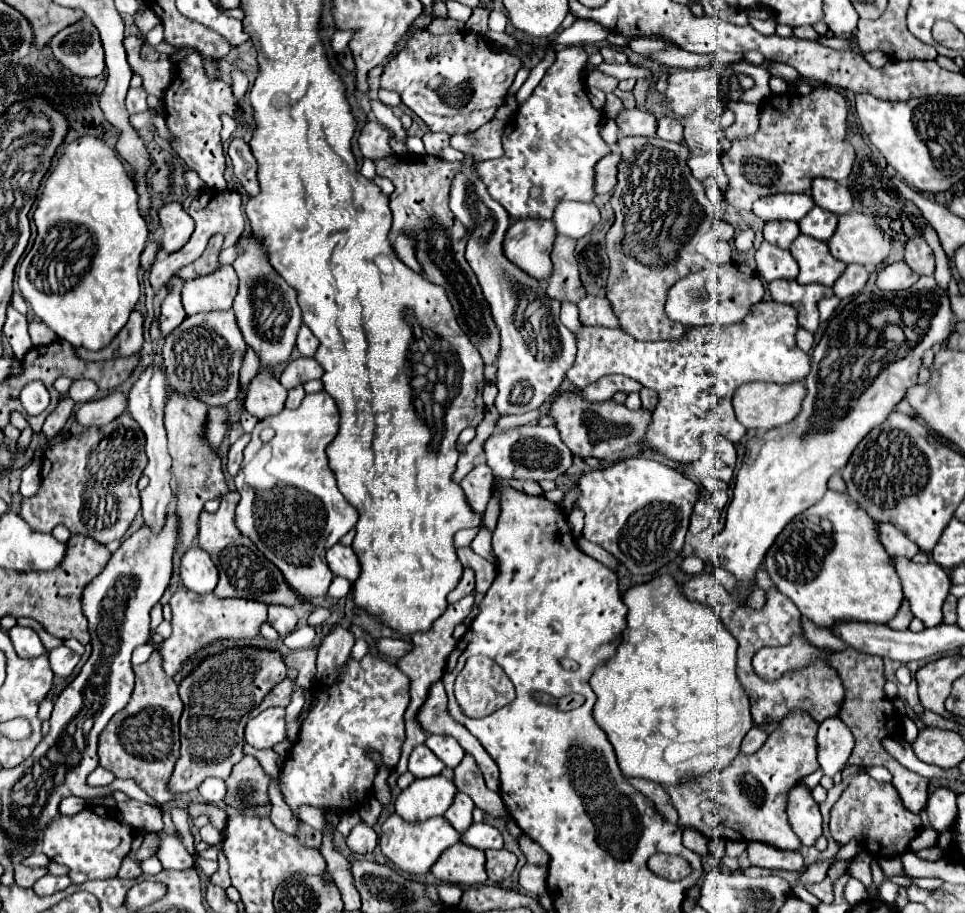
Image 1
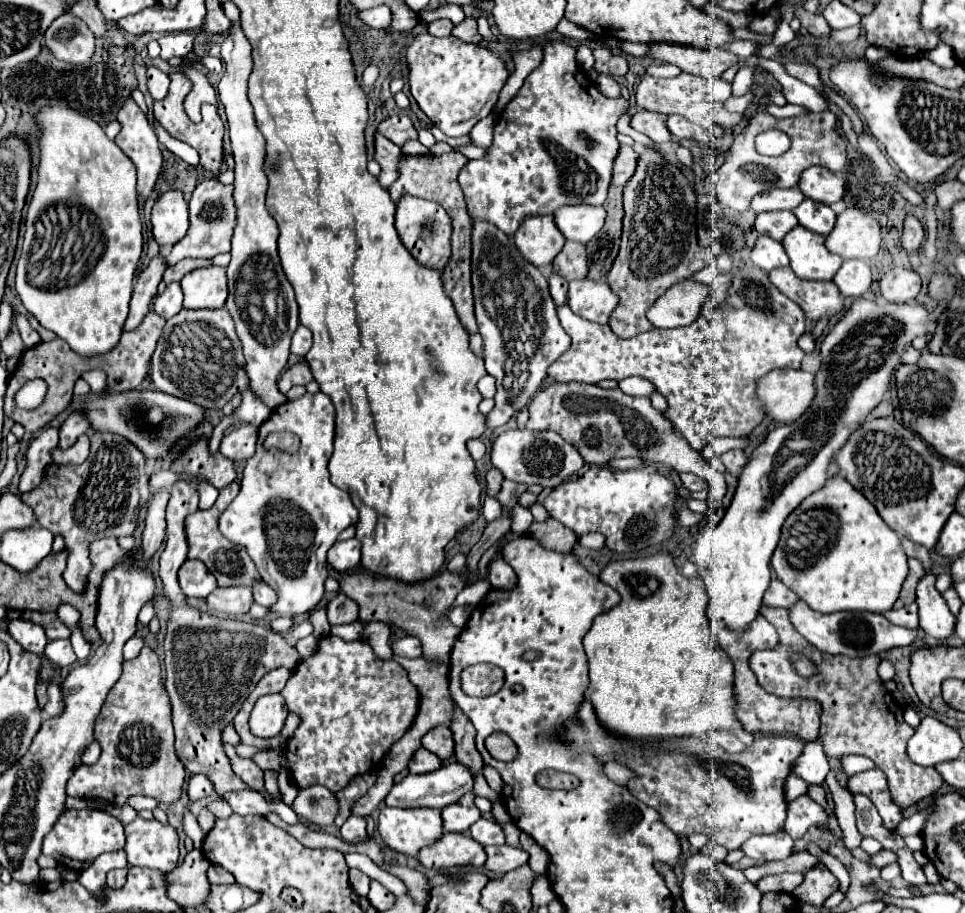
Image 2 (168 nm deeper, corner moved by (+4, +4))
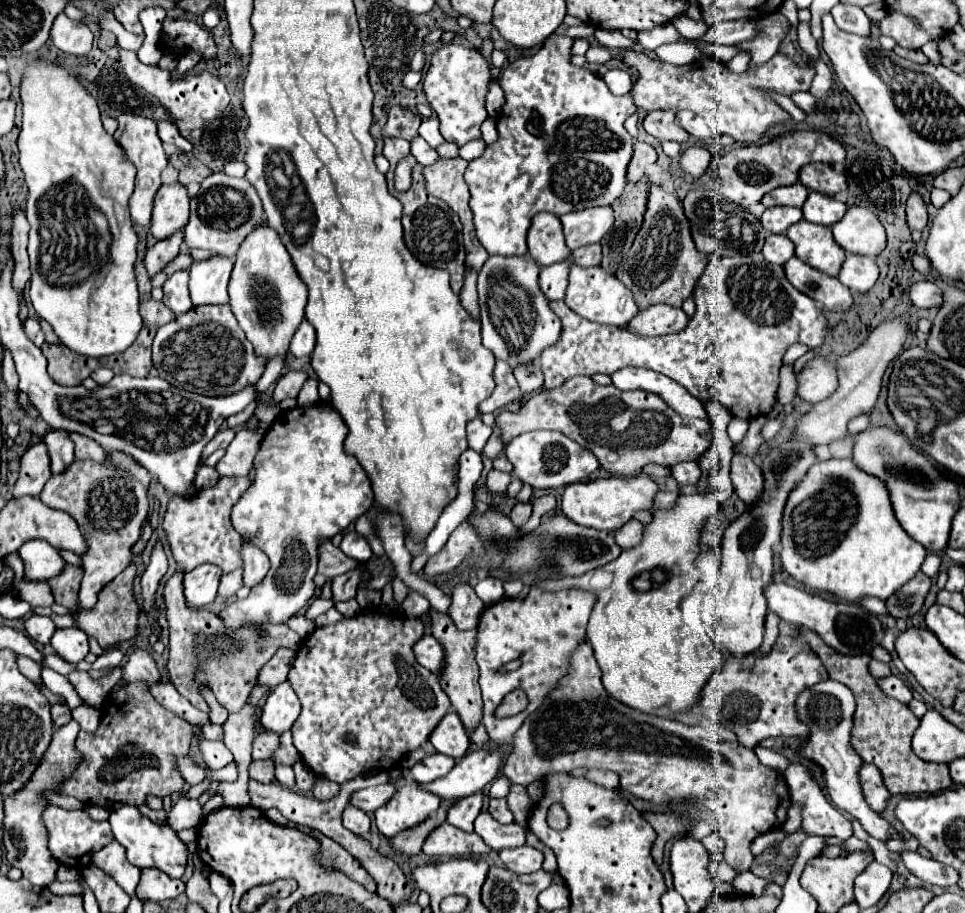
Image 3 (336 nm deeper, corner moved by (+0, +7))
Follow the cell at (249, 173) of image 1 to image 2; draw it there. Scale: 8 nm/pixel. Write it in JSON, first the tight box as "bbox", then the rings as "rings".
{"bbox":[217,1,299,409],"rings":[[[227,1],[227,5],[223,5],[223,11],[229,17],[229,21],[233,21],[233,31],[229,37],[225,37],[221,45],[225,73],[217,87],[217,93],[227,113],[229,137],[235,157],[233,201],[237,207],[237,225],[231,239],[231,261],[227,265],[229,297],[225,307],[231,313],[237,327],[237,335],[243,343],[249,389],[261,403],[265,403],[269,409],[275,409],[287,401],[287,397],[277,389],[277,377],[281,369],[287,365],[291,337],[299,325],[299,305],[295,301],[293,287],[289,285],[277,257],[277,223],[265,207],[265,141],[255,125],[251,105],[247,101],[247,77],[251,73],[251,43],[239,29],[239,9],[231,1]]]}

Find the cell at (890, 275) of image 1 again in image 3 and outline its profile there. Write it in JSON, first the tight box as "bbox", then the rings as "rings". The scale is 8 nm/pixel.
{"bbox":[909,282,943,308],"rings":[[[917,282],[909,290],[909,300],[919,308],[939,308],[943,304],[943,292],[933,282]]]}

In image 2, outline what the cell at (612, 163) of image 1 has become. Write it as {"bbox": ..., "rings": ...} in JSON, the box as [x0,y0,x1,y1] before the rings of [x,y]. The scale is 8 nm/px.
{"bbox":[611,145,637,187],"rings":[[[621,145],[619,147],[619,155],[613,163],[613,178],[611,185],[613,187],[623,187],[627,183],[627,177],[631,177],[631,173],[635,171],[637,166],[637,151],[629,145]]]}

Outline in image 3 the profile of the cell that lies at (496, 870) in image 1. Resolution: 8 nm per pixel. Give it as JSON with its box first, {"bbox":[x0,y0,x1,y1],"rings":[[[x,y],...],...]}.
{"bbox":[499,846,543,874],"rings":[[[531,846],[501,850],[499,858],[515,874],[537,872],[537,870],[541,870],[541,864],[543,864],[543,854],[539,850],[535,850],[535,848],[531,848]]]}

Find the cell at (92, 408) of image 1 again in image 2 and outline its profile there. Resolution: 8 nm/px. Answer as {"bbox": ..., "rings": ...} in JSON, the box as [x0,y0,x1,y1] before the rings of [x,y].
{"bbox":[59,409,89,447],"rings":[[[77,409],[73,413],[69,413],[69,417],[63,421],[61,429],[59,429],[59,447],[67,447],[67,445],[73,445],[75,439],[83,433],[89,431],[89,419],[87,415]]]}

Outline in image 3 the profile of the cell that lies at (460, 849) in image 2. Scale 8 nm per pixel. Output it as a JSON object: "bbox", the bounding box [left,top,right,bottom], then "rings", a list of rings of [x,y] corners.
{"bbox":[423,822,491,856],"rings":[[[443,822],[427,836],[423,852],[429,856],[483,856],[489,854],[491,848],[475,832],[461,832]]]}

